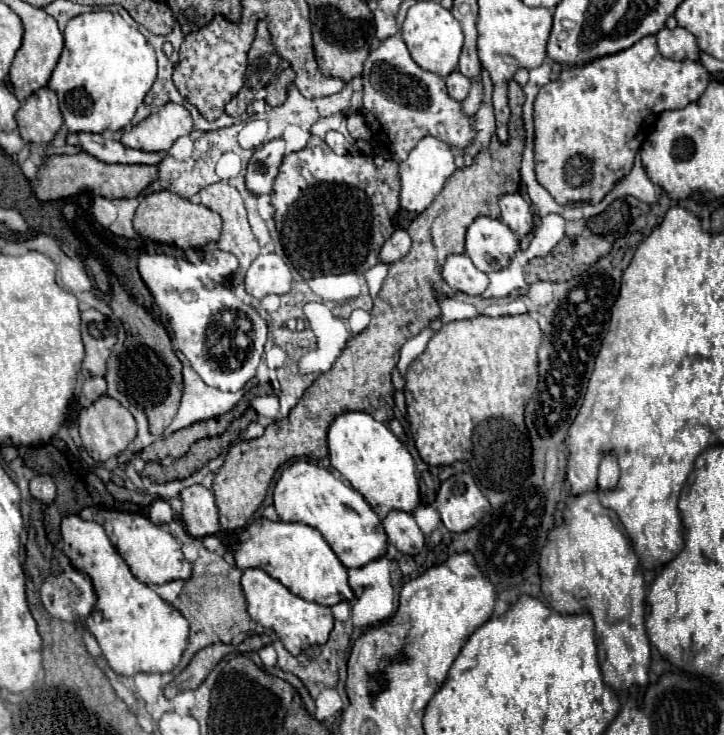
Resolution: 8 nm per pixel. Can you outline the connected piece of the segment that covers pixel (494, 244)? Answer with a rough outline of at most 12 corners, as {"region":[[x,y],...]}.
{"region":[[477,217],[465,253],[483,273],[511,263],[519,237],[501,221]]}

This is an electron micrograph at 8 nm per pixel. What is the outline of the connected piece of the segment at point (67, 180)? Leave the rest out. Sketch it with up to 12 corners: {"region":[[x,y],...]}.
{"region":[[89,153],[47,157],[31,185],[41,201],[83,189],[137,197],[153,165],[109,165]]}

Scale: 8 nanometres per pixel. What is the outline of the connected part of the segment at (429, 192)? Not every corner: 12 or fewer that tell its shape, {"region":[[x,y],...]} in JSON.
{"region":[[423,137],[399,163],[401,207],[423,213],[455,171],[453,151]]}

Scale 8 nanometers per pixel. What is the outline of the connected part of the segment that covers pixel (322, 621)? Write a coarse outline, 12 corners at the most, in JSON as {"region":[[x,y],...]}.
{"region":[[261,569],[241,585],[251,619],[291,655],[325,645],[329,607],[293,595]]}

